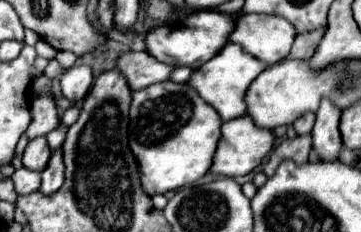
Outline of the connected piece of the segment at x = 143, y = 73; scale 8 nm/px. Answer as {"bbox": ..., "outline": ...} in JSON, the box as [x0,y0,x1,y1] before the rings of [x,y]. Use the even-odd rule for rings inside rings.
{"bbox":[117,51,173,89],"outline":[[[123,51],[117,59],[117,69],[127,79],[127,85],[135,89],[149,87],[153,83],[161,83],[173,71],[171,65],[159,63],[147,51]]]}

